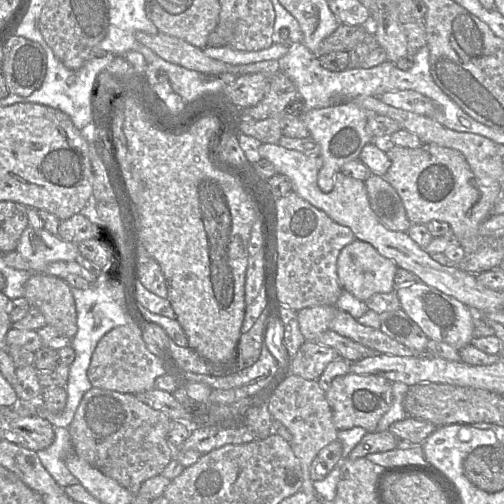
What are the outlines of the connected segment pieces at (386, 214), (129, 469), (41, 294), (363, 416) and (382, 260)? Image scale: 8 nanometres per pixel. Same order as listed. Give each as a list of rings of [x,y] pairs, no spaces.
[[[371,174],[364,184],[370,206],[379,221],[389,230],[407,232],[412,223],[400,196],[384,176]]]
[[[92,387],[84,394],[68,429],[73,453],[136,495],[144,481],[161,474],[174,458],[174,448],[167,441],[171,422],[168,415],[141,402],[134,394]]]
[[[33,273],[24,285],[24,297],[37,308],[46,323],[73,338],[77,333],[76,304],[71,286],[63,279],[45,273]]]
[[[352,372],[335,377],[325,395],[337,430],[362,427],[368,432],[375,432],[380,419],[393,402],[392,383],[379,375],[360,375]]]
[[[355,239],[339,253],[336,270],[340,286],[361,301],[366,301],[377,293],[388,293],[395,290],[394,277],[398,266],[390,259],[383,257],[368,242]]]

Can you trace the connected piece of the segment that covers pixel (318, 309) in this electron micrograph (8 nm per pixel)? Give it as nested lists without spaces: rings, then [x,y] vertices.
[[[322,305],[302,308],[297,311],[299,329],[306,341],[316,338],[329,329],[329,324],[337,313],[336,305]]]

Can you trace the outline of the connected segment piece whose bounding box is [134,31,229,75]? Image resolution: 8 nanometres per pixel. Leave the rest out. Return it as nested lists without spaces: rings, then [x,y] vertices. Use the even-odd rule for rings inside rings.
[[[142,31],[135,32],[134,37],[167,62],[205,75],[227,73],[229,64],[205,56],[203,49],[180,38],[161,32],[151,35]]]

